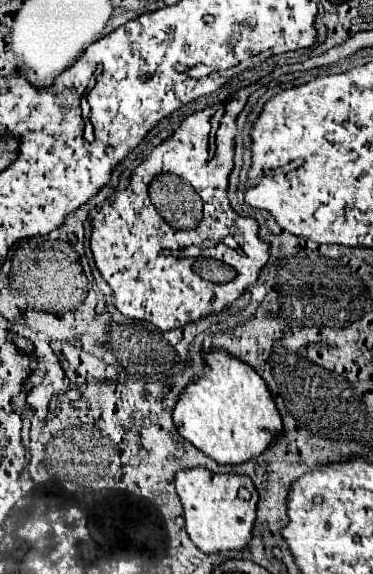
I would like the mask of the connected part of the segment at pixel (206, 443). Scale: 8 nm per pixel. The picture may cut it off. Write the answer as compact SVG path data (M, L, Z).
M203 350L203 362L207 372L189 382L179 394L173 408L173 422L185 440L189 440L217 464L243 464L271 446L271 438L281 432L281 416L263 378L247 362L235 358L225 350Z

